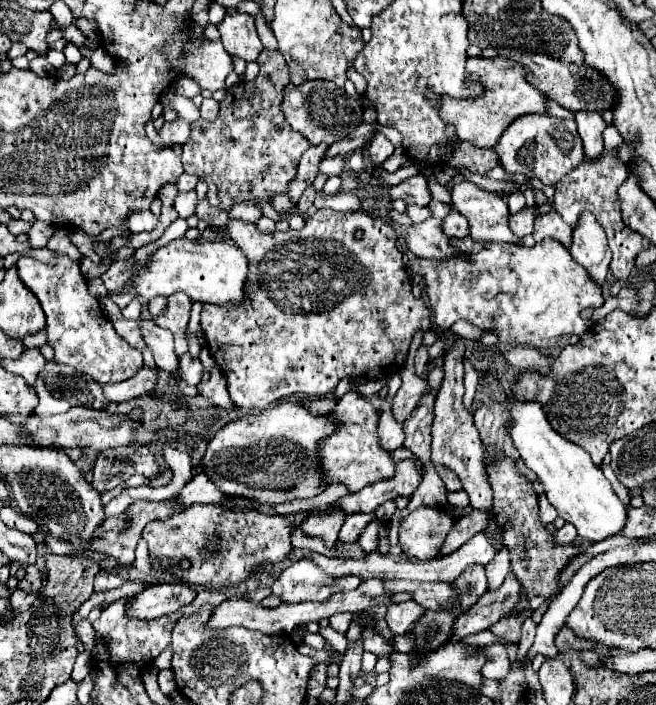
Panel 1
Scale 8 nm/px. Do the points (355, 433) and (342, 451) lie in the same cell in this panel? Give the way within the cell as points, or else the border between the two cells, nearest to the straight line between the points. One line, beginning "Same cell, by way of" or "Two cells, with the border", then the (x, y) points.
Same cell, by way of (352, 439)

